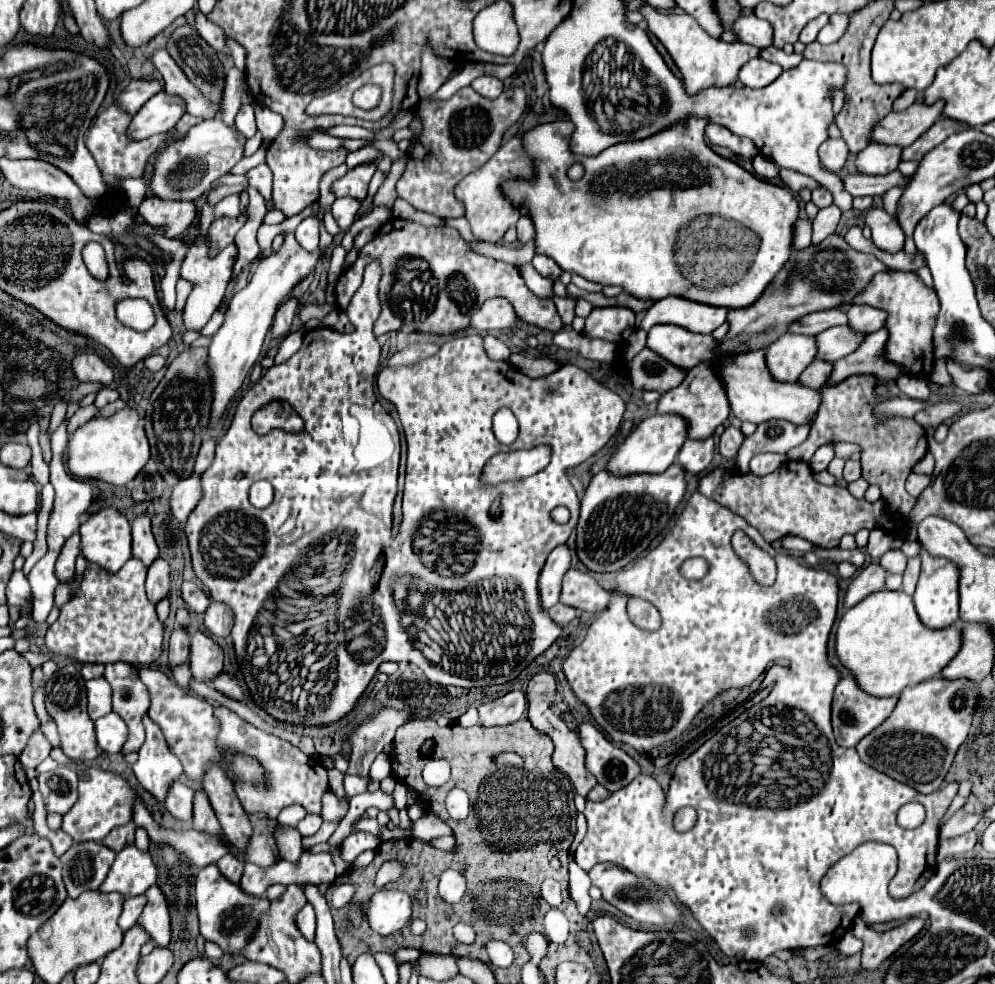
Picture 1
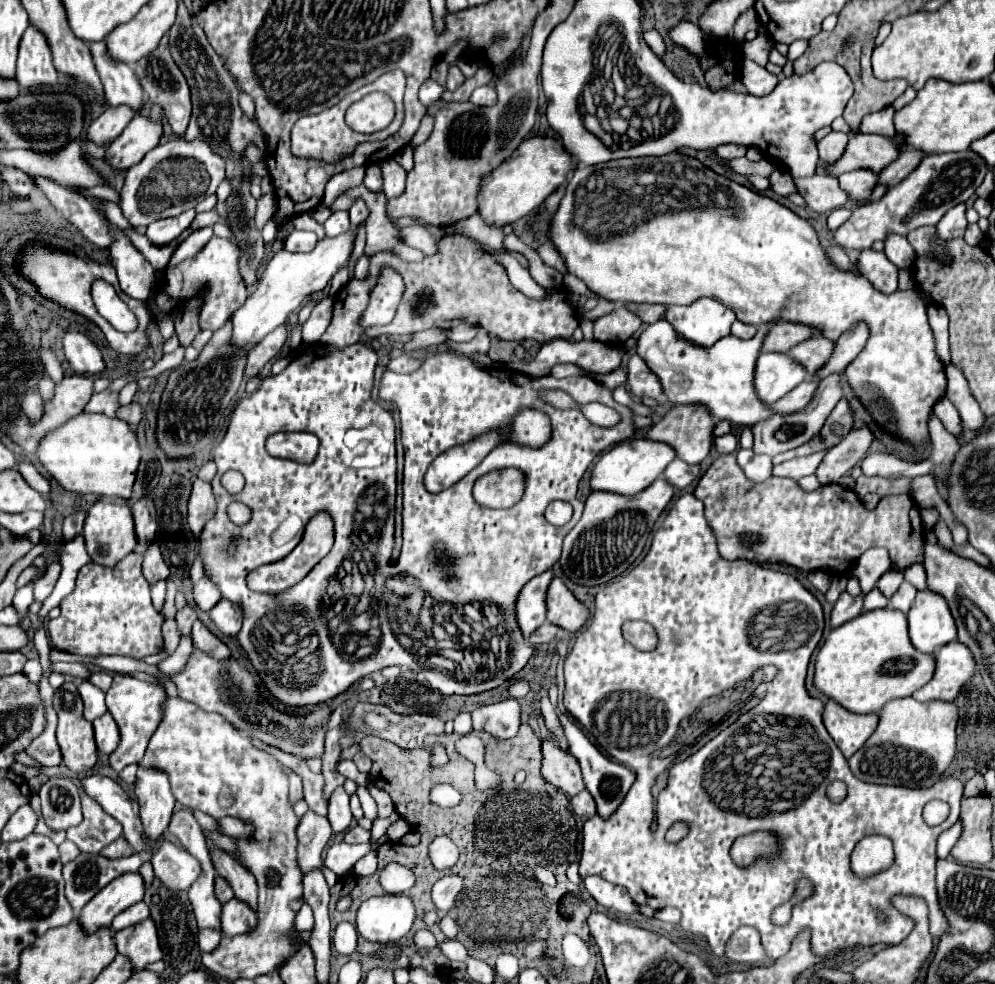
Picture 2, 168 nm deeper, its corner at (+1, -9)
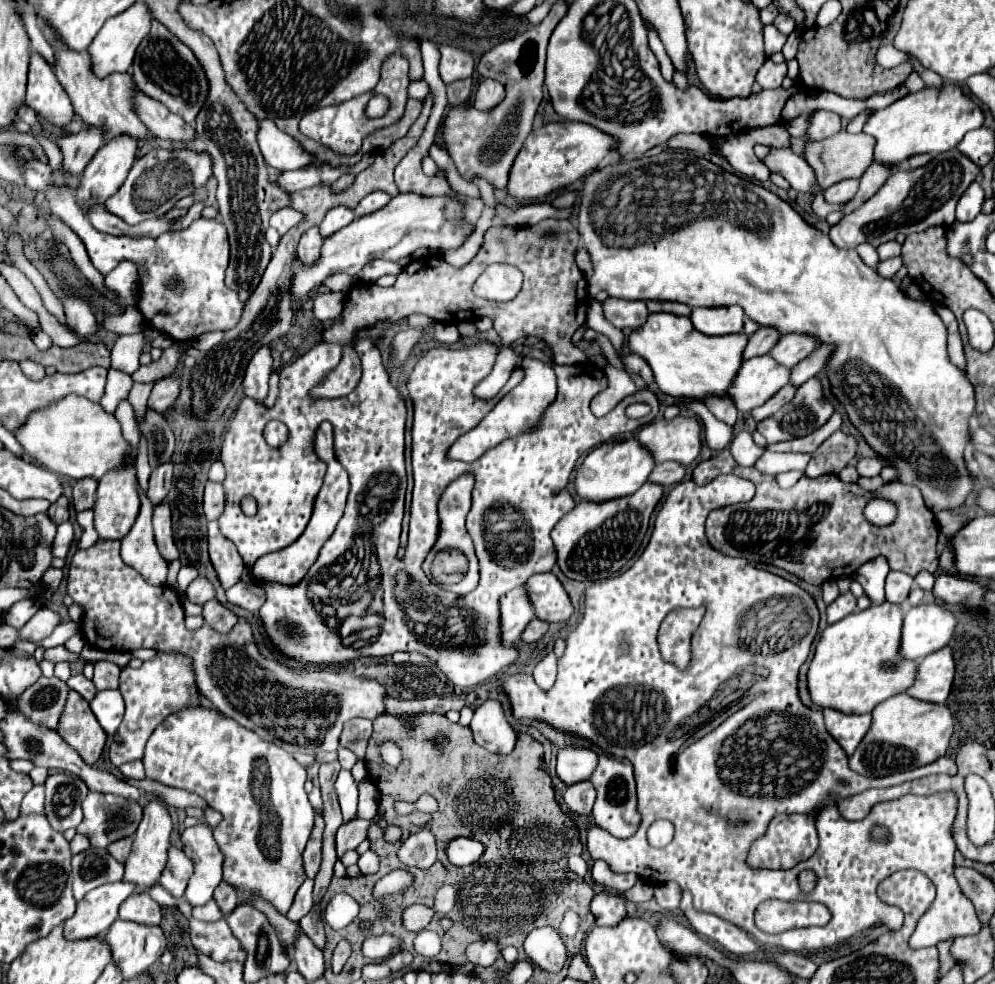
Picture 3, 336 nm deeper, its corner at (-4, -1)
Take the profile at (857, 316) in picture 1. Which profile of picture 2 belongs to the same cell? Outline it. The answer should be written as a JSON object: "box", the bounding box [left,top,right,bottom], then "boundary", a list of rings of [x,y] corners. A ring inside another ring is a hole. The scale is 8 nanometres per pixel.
{"box":[818,322,868,378],"boundary":[[[858,322],[858,324],[852,324],[844,336],[840,336],[836,340],[836,348],[834,348],[834,354],[832,354],[832,360],[828,360],[828,364],[818,372],[820,378],[832,374],[832,372],[842,372],[864,348],[866,340],[868,340],[868,326]]]}

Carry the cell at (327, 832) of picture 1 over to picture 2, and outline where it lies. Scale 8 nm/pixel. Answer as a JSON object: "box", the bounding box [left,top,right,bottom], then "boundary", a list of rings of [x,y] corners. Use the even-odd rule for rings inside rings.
{"box":[328,788,352,834],"boundary":[[[336,788],[330,796],[330,808],[328,808],[328,820],[334,834],[344,832],[352,824],[352,812],[348,806],[348,794],[344,788]]]}

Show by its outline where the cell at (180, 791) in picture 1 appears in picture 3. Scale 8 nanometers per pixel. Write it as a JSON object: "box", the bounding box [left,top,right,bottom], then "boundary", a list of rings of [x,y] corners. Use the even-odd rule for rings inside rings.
{"box":[181,826,223,906],"boundary":[[[191,826],[181,834],[183,852],[195,864],[195,872],[189,878],[185,898],[191,906],[201,906],[213,898],[213,890],[221,882],[223,852],[213,840],[209,826]]]}

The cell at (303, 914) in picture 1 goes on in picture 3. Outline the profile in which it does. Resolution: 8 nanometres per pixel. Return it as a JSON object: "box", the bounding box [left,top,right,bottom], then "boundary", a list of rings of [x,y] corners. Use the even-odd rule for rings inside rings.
{"box":[287,878,313,922],"boundary":[[[305,878],[305,882],[299,886],[295,894],[295,900],[291,910],[287,912],[287,918],[293,922],[299,922],[311,910],[311,906],[313,906],[313,880]]]}

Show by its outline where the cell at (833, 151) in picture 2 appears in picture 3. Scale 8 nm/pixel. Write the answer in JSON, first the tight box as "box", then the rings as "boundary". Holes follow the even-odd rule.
{"box":[807,110,841,140],"boundary":[[[815,110],[809,116],[807,138],[809,140],[823,140],[825,136],[833,136],[841,130],[841,118],[829,110]]]}

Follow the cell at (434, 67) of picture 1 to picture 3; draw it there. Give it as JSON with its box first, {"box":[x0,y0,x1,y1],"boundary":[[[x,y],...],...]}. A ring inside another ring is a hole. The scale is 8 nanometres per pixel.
{"box":[407,80,429,100],"boundary":[[[415,80],[407,88],[407,96],[413,98],[413,100],[425,100],[427,94],[429,94],[429,86],[427,86],[425,80]]]}

